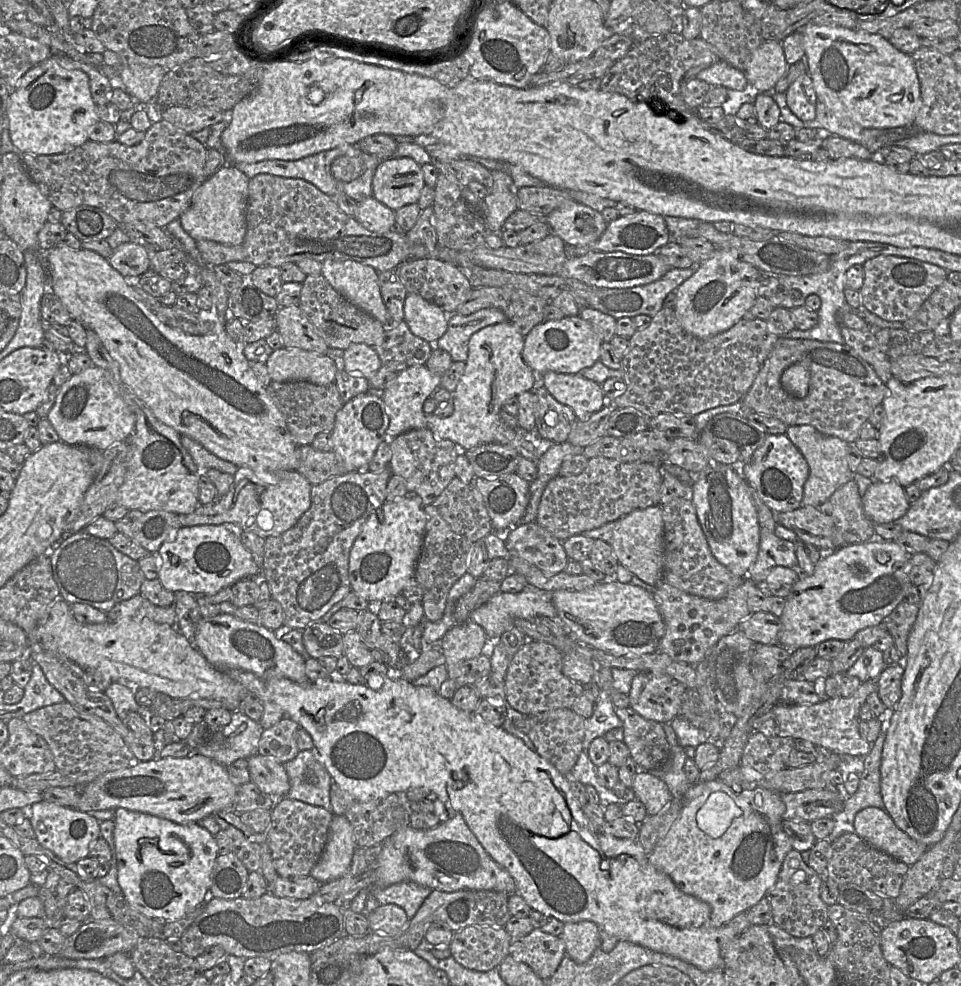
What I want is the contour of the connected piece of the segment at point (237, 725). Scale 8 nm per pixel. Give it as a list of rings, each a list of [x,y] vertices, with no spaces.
[[[234,711],[229,724],[218,731],[224,743],[207,742],[196,748],[193,753],[207,756],[229,768],[238,759],[248,759],[257,753],[263,731],[259,721],[253,721],[244,713]]]

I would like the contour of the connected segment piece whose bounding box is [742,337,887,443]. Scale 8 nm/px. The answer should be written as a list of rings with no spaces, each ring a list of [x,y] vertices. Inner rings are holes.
[[[779,337],[757,374],[752,387],[744,396],[742,404],[746,404],[755,413],[777,418],[787,426],[811,425],[823,435],[855,443],[859,439],[862,425],[869,419],[874,408],[881,405],[886,394],[886,384],[879,378],[874,368],[846,344]],[[797,363],[806,366],[810,372],[809,392],[803,399],[789,394],[781,384],[783,372],[789,366]]]

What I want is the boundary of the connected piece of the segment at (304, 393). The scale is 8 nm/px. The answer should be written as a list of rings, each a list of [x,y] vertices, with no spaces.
[[[272,381],[265,388],[283,413],[288,430],[299,446],[311,445],[321,432],[332,432],[336,414],[343,406],[340,393],[334,383],[316,385],[308,381]]]

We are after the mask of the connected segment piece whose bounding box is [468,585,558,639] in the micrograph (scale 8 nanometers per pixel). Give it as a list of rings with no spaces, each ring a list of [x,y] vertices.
[[[527,585],[521,592],[496,593],[473,610],[468,620],[480,625],[488,638],[498,639],[514,627],[516,619],[534,620],[538,616],[558,616],[553,603],[553,592]]]

